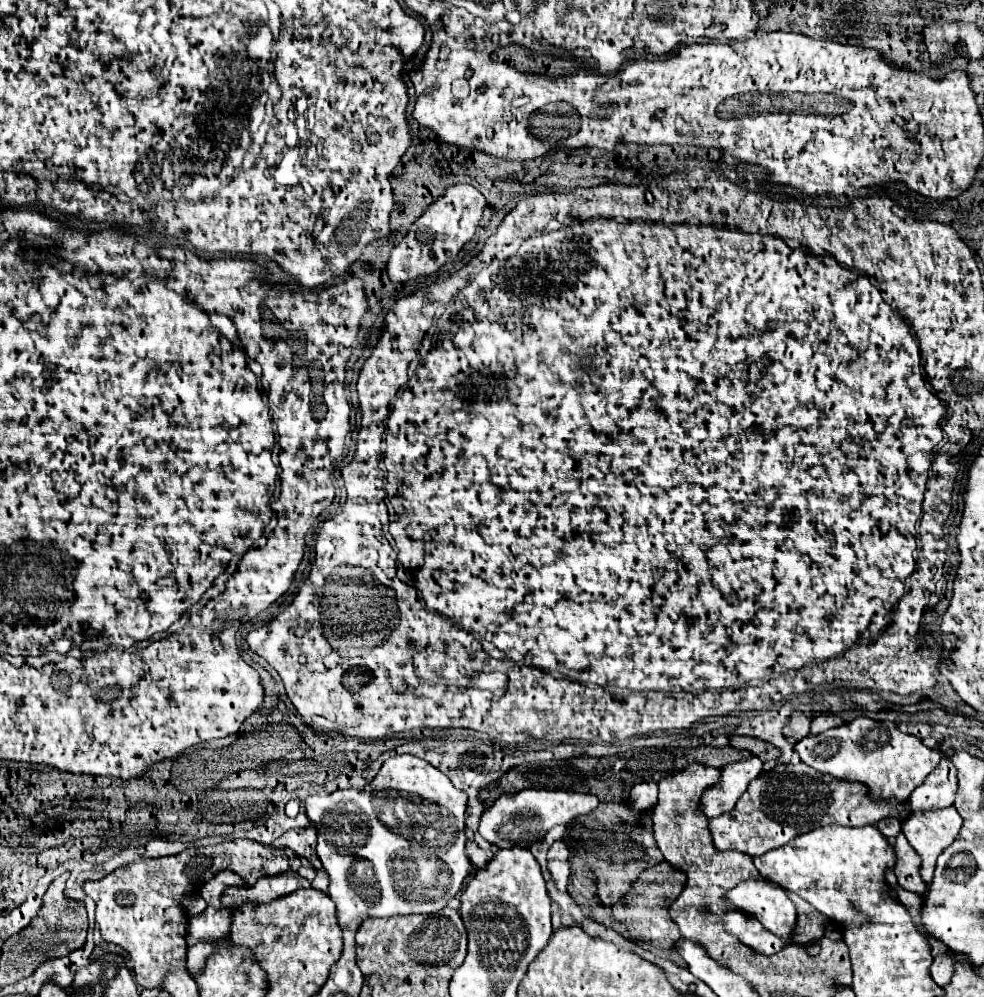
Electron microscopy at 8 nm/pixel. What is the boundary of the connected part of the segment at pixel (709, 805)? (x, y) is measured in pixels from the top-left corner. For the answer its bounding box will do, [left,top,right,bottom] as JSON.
[699,756,763,818]

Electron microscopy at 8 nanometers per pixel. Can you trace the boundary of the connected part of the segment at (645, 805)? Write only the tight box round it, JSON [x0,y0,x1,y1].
[629,782,657,814]

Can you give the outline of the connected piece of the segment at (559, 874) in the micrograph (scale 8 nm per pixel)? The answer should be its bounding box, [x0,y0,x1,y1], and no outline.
[547,860,571,892]

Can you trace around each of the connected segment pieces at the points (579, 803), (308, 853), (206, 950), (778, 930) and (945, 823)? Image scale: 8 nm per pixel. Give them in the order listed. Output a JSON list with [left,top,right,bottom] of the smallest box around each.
[[479,790,599,848],[273,826,323,870],[187,940,217,976],[723,878,797,944],[903,806,961,880]]

